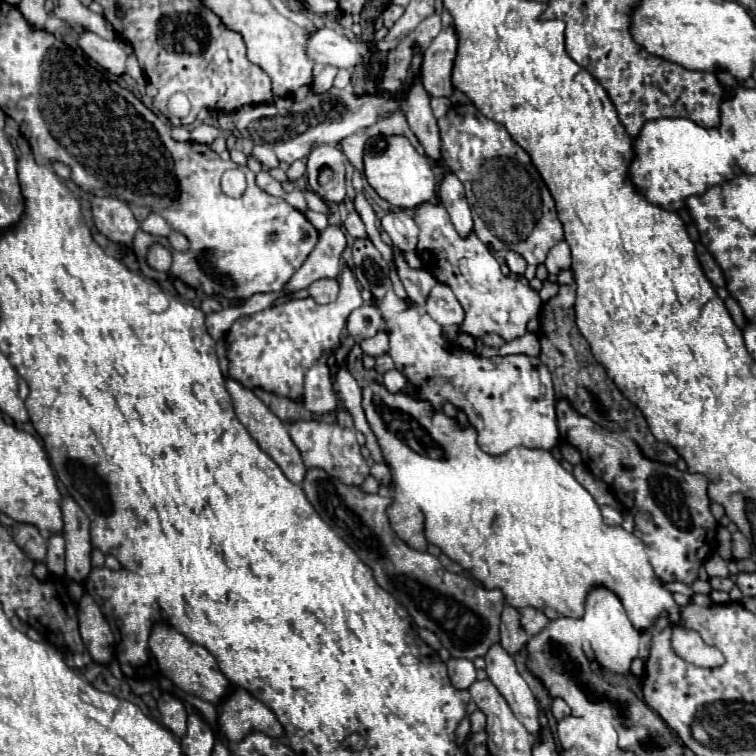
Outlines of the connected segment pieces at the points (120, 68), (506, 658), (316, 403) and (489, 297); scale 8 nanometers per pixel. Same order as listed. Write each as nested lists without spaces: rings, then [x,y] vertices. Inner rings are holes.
[[[83,30],[77,38],[77,44],[91,60],[95,60],[105,70],[109,70],[113,74],[123,74],[125,72],[127,54],[117,40],[105,40],[95,32]]]
[[[491,646],[485,656],[485,664],[487,664],[485,672],[489,682],[497,686],[497,692],[505,698],[515,718],[537,738],[539,708],[529,684],[519,674],[513,656],[501,646]]]
[[[317,360],[305,374],[303,406],[315,414],[329,414],[337,408],[337,394],[325,360]]]
[[[433,202],[421,204],[417,208],[417,222],[421,228],[421,260],[435,274],[437,282],[447,284],[453,290],[453,296],[465,310],[465,320],[459,326],[459,330],[475,338],[481,338],[487,332],[495,332],[503,340],[523,336],[527,332],[529,320],[535,318],[541,308],[541,298],[537,290],[531,290],[527,284],[517,284],[509,276],[503,276],[501,264],[477,238],[475,232],[467,238],[461,238],[455,232],[443,206]]]

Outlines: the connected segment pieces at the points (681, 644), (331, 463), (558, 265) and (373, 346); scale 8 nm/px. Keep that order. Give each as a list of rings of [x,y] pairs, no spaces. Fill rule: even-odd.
[[[681,626],[673,628],[671,646],[679,658],[683,658],[685,662],[689,662],[693,666],[715,668],[715,666],[723,664],[723,654],[717,648],[707,646],[697,632],[685,630]]]
[[[301,420],[289,426],[289,434],[291,434],[293,444],[299,448],[301,460],[307,468],[325,470],[329,476],[335,476],[343,484],[353,484],[353,486],[361,486],[363,480],[367,478],[369,466],[365,466],[365,460],[361,456],[353,430],[347,430],[337,424],[317,422],[317,420]]]
[[[559,242],[557,246],[553,246],[553,250],[549,250],[545,258],[545,268],[549,270],[549,274],[559,274],[561,270],[567,270],[569,266],[571,266],[569,246],[567,242]]]
[[[377,332],[375,336],[359,342],[359,346],[361,346],[361,350],[363,350],[365,354],[369,354],[369,356],[373,356],[373,358],[375,358],[375,356],[381,356],[381,354],[387,352],[387,334],[385,334],[385,332]]]

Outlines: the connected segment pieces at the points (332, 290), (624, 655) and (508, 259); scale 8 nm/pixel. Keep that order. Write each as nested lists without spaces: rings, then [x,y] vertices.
[[[323,278],[323,280],[317,280],[313,282],[309,288],[307,288],[309,296],[317,302],[317,304],[329,304],[337,298],[337,292],[339,292],[339,280],[337,278]]]
[[[603,586],[589,590],[589,594],[585,598],[585,610],[581,616],[581,624],[583,624],[585,638],[589,640],[589,644],[593,648],[597,664],[601,664],[603,668],[607,668],[611,672],[625,674],[629,670],[631,660],[637,656],[639,632],[633,628],[633,624],[631,624],[627,612],[623,610],[619,598]]]
[[[507,252],[505,254],[505,264],[509,266],[509,270],[513,272],[513,274],[523,274],[525,272],[525,260],[519,256],[519,254],[515,254],[515,252]]]

